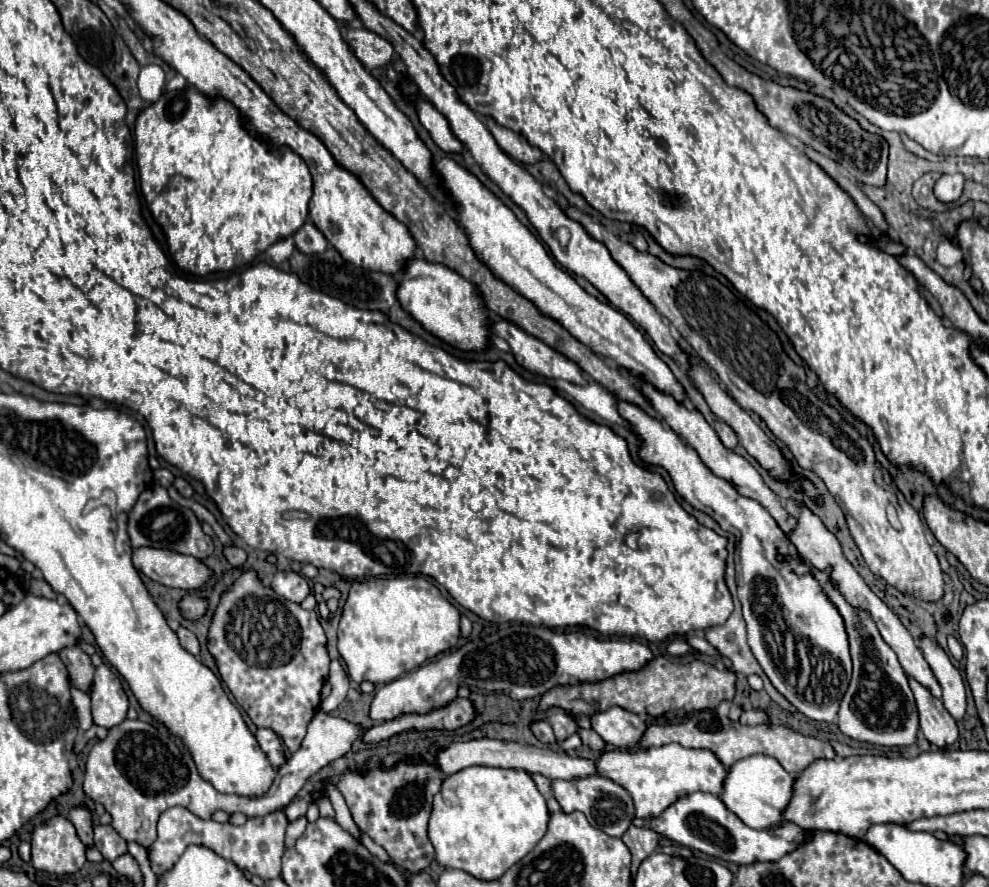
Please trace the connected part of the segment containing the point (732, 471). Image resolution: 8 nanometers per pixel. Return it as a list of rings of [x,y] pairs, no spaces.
[[[643,384],[643,394],[645,394],[645,398],[651,402],[655,414],[657,414],[661,420],[665,420],[665,422],[671,426],[671,430],[677,432],[677,434],[699,454],[699,458],[703,460],[703,464],[705,464],[715,476],[719,476],[719,478],[727,480],[729,484],[733,484],[733,488],[735,488],[741,496],[757,500],[757,502],[773,516],[773,520],[777,522],[777,526],[783,530],[783,534],[785,534],[787,540],[789,540],[791,532],[793,532],[795,526],[797,526],[797,518],[791,516],[791,512],[787,510],[787,506],[785,506],[785,504],[777,498],[777,494],[763,482],[761,474],[759,474],[743,456],[739,456],[739,454],[735,454],[735,452],[729,452],[729,450],[721,444],[721,440],[719,440],[719,436],[713,432],[713,428],[705,422],[705,418],[703,418],[697,410],[685,408],[683,404],[675,402],[673,396],[663,394],[663,392],[655,390],[655,388],[649,386],[649,384]]]

